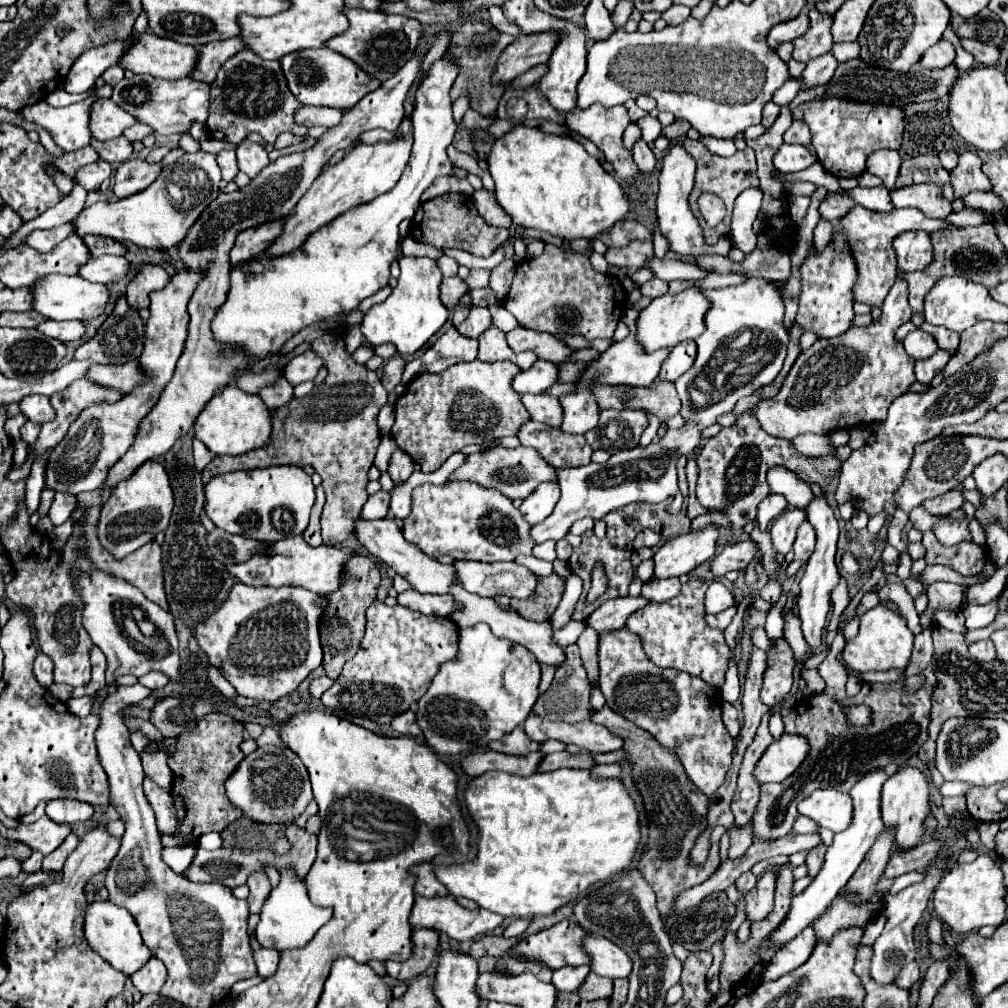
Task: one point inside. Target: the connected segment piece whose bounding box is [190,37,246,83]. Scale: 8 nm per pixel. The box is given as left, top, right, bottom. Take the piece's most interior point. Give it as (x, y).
(212, 56)

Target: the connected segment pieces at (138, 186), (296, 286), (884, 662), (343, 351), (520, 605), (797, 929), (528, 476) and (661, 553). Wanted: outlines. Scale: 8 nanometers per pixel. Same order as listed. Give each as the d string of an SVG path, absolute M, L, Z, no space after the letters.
M176 147L176 149L170 149L170 153L158 165L148 165L144 159L138 159L138 157L122 163L116 169L116 177L114 177L114 195L122 199L122 197L128 197L146 189L158 177L162 167L178 161L178 157L182 155L184 151Z
M444 53L430 65L426 77L418 85L412 111L412 157L392 191L368 201L368 205L348 209L342 217L336 217L330 225L324 225L310 235L302 249L296 249L294 253L266 257L264 251L258 253L254 261L230 269L226 301L214 315L214 325L210 327L220 345L246 349L246 357L274 355L304 327L352 311L366 297L388 285L390 263L398 249L398 225L404 219L414 217L420 205L420 195L434 183L434 179L450 175L452 171L446 147L456 133L450 99L450 89L456 77L458 63L450 53Z
M878 605L860 617L860 631L856 637L846 641L846 647L842 651L842 663L856 675L862 675L866 671L886 671L906 667L912 653L912 641L914 635L906 627L906 621L896 611Z
M328 333L322 335L320 339L312 341L312 349L324 357L328 365L328 377L322 385L316 385L312 393L304 399L292 399L286 407L280 407L272 413L272 443L264 449L256 449L244 455L216 455L206 469L202 471L202 481L208 483L214 475L220 473L230 473L238 469L262 469L270 465L312 465L316 473L322 477L322 487L326 491L326 507L322 511L322 539L324 545L340 545L344 543L350 533L354 531L354 525L358 521L360 509L366 503L366 483L368 483L368 469L372 467L376 449L380 445L380 431L376 425L376 415L378 411L386 405L386 389L378 375L370 371L366 365L360 365L354 361L352 353L346 349L344 337L340 333Z
M552 573L548 577L538 575L538 585L528 599L510 599L510 607L526 619L548 621L556 611L564 593L564 577Z
M878 769L878 773L876 771L874 773L866 773L866 777L862 777L852 787L850 797L854 799L854 817L852 817L850 827L846 831L834 835L834 843L826 851L824 867L814 877L814 881L800 895L796 895L792 899L790 909L788 909L782 925L778 925L778 929L774 929L774 937L770 937L770 941L766 941L766 945L774 945L774 949L780 949L782 945L786 945L786 941L790 941L798 933L802 933L806 927L814 925L814 921L818 917L822 917L822 913L826 913L826 909L830 907L834 897L842 891L842 887L848 883L848 879L860 867L860 863L864 861L866 853L870 851L870 847L878 839L880 831L884 829L882 827L882 819L880 819L880 789L882 789L886 779L888 779L886 773L882 769Z
M492 447L488 451L482 451L482 453L474 453L468 457L468 461L456 469L452 473L450 479L470 479L470 481L476 481L484 487L494 487L494 489L500 489L506 497L512 497L512 499L524 499L528 497L530 493L534 493L534 489L538 489L538 485L542 481L558 481L558 477L554 477L556 469L552 465L548 465L546 461L542 461L542 457L538 457L538 451L536 449L530 449L530 447L516 447L516 449L508 449L508 447Z
M708 525L686 535L668 539L654 555L654 579L680 577L702 565L714 555L718 531Z

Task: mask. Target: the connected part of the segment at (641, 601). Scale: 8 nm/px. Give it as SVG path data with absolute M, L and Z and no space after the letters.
M618 597L618 599L610 599L604 601L590 617L588 617L588 625L592 629L598 631L598 635L614 631L614 629L622 629L626 619L638 611L640 607L644 607L648 601L644 597Z

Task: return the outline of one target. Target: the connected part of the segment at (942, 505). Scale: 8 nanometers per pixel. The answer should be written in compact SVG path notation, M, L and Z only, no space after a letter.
M954 489L950 493L944 493L942 497L934 497L930 501L924 501L922 505L932 513L932 515L946 515L954 509L958 509L964 503L964 497L960 495L960 489Z

